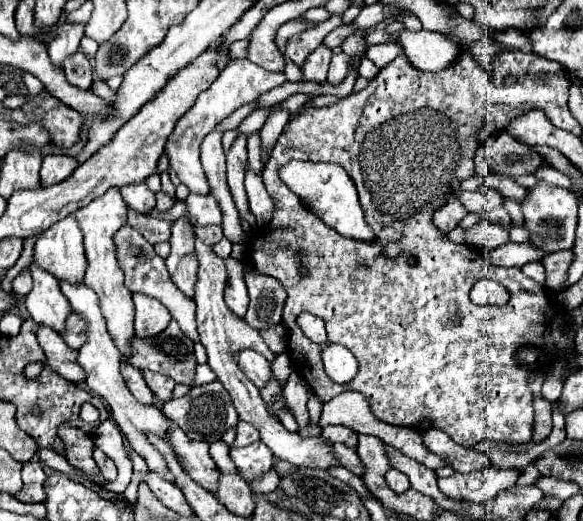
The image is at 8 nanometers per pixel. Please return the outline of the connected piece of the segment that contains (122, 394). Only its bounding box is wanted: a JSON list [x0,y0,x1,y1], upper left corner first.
[60,283,174,483]

